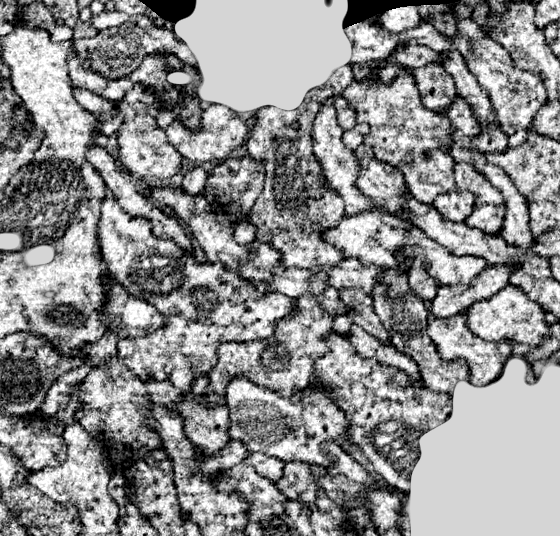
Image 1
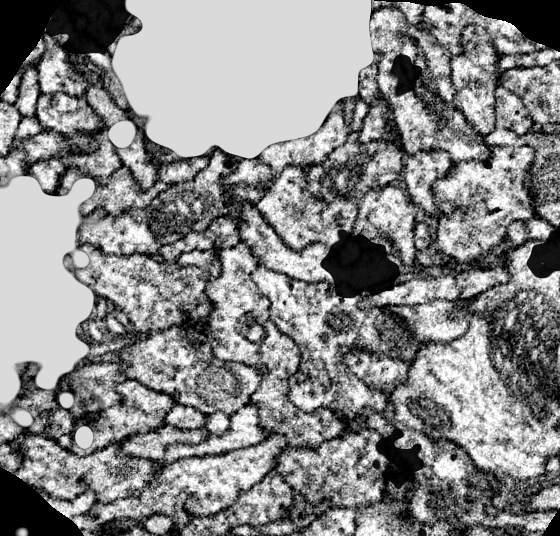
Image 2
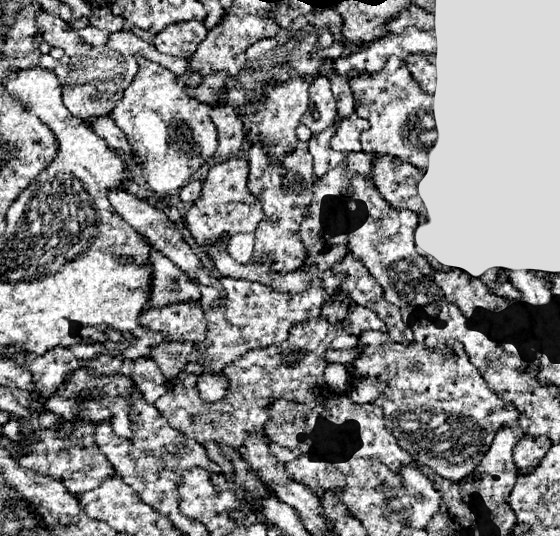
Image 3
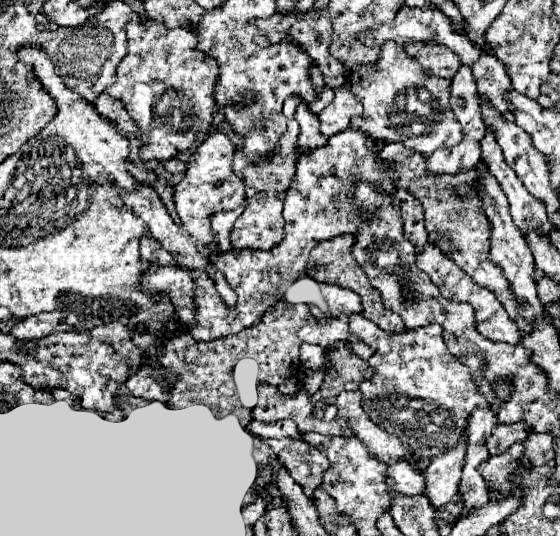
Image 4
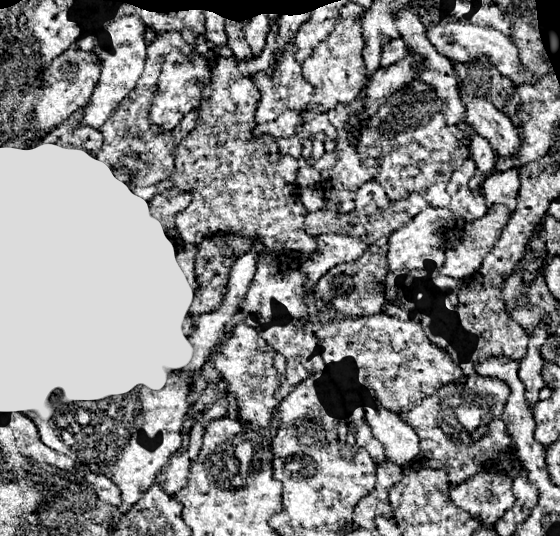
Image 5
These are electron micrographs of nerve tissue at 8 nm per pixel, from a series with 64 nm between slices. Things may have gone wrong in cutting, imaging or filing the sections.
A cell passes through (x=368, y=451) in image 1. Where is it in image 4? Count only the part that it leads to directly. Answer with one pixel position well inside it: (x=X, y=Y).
(x=411, y=367)

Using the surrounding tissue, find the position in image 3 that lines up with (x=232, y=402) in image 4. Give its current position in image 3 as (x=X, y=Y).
(x=257, y=426)

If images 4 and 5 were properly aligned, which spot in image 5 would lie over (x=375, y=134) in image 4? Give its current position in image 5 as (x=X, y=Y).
(x=420, y=403)

